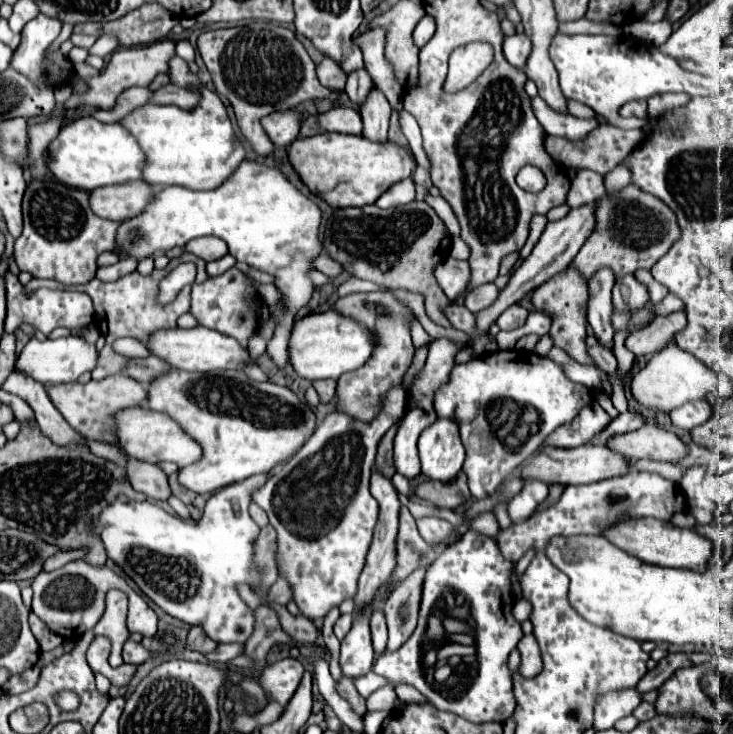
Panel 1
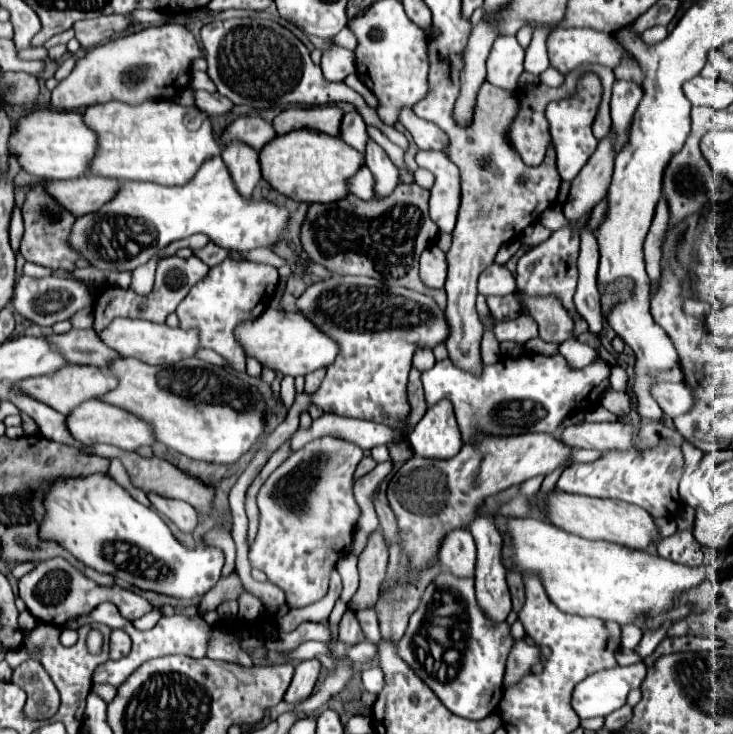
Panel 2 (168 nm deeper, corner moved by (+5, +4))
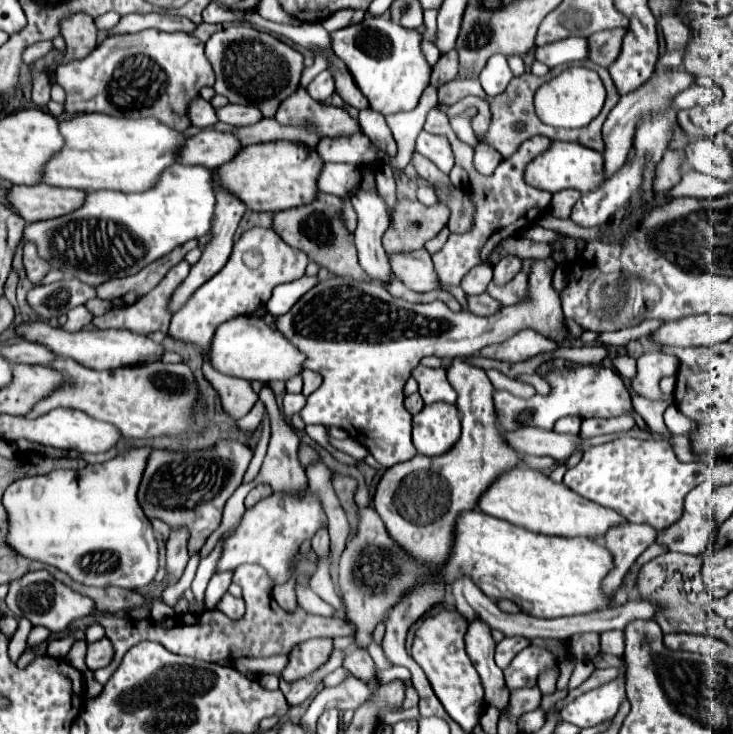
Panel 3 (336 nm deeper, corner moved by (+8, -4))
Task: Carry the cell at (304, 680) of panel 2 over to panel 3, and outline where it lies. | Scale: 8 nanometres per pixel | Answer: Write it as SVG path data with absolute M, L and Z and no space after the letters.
M309 639L307 643L295 645L289 655L289 665L283 669L281 677L287 683L293 683L311 675L329 661L331 651L333 651L331 639Z

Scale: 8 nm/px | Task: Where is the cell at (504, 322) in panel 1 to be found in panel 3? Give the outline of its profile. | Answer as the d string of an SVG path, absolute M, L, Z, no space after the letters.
M489 293L469 297L469 311L475 313L475 315L489 317L489 315L495 315L497 311L501 311L501 309L503 309L503 305L497 299L493 299Z

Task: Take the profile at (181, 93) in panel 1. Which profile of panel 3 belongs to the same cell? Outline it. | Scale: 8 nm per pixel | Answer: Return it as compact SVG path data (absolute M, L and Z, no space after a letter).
M227 103L225 107L217 109L217 119L221 123L227 125L237 125L237 127L245 127L245 125L253 125L261 119L261 111L257 107L245 107L245 105L231 105Z

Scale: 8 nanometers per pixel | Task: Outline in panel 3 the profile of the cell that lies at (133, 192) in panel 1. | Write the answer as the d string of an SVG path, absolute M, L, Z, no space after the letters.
M15 185L9 191L9 203L19 211L27 223L57 219L69 215L83 207L87 191L81 189L63 189L53 185Z

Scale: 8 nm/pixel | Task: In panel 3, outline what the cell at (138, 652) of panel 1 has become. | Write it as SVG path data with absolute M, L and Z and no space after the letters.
M103 637L103 639L89 645L85 663L87 663L89 669L101 669L101 667L107 667L113 661L113 655L115 655L113 643L107 637Z

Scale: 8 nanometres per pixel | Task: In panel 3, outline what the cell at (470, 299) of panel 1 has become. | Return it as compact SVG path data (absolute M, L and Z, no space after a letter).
M505 257L497 265L493 265L493 283L507 285L519 271L521 271L521 259Z

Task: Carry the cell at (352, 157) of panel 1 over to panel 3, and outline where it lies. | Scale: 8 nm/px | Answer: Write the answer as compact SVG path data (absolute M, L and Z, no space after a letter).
M269 141L269 143L257 143L247 145L243 151L227 163L227 167L219 169L221 183L227 183L239 195L239 199L245 199L247 209L253 211L285 211L301 205L309 205L319 195L319 175L323 171L325 161L319 157L315 149L309 149L303 143L291 143L291 141Z

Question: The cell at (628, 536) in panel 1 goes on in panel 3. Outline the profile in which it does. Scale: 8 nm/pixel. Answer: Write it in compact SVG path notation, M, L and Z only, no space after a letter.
M519 467L511 471L511 475L503 475L503 479L499 479L499 483L495 483L495 487L491 487L491 491L483 495L483 499L479 499L479 509L491 517L505 519L519 527L523 525L525 529L543 535L587 537L595 541L603 541L605 533L611 527L619 527L627 523L627 519L623 519L617 511L587 501L581 495L575 495L563 483L551 483L549 477L529 467Z

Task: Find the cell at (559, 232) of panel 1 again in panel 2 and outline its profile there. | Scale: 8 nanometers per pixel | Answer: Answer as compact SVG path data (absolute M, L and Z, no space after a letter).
M610 131L600 143L590 161L570 183L570 195L564 205L566 219L578 219L586 215L608 193L614 173L614 131Z

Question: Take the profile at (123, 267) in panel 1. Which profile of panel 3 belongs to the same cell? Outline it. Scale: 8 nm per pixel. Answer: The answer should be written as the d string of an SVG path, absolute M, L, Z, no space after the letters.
M97 297L87 301L85 305L94 316L101 316L112 307L111 303L108 303L108 301L101 300Z

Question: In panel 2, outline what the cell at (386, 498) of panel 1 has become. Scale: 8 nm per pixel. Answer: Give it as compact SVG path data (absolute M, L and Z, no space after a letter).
M348 609L340 621L340 629L338 629L338 641L346 643L346 647L352 647L360 641L364 641L364 633L358 627L358 621L354 619L354 611Z

